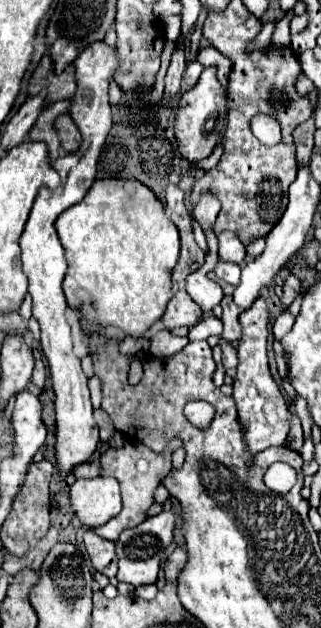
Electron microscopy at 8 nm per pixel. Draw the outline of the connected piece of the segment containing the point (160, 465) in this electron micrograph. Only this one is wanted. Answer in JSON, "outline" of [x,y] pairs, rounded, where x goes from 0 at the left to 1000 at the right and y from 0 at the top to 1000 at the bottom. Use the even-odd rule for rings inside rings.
{"outline":[[[536,699],[517,715],[505,721],[474,718],[467,712],[430,705],[430,702],[393,702],[374,715],[349,715],[336,712],[318,725],[312,725],[312,756],[343,756],[355,763],[368,763],[374,769],[374,788],[380,788],[380,814],[349,823],[330,836],[312,836],[305,842],[293,842],[293,849],[305,849],[324,858],[361,861],[368,849],[393,839],[417,839],[430,833],[442,833],[455,826],[455,811],[467,811],[467,804],[480,801],[480,779],[498,772],[505,760],[517,760],[536,747],[536,721],[548,715],[567,712],[561,699]]]}

